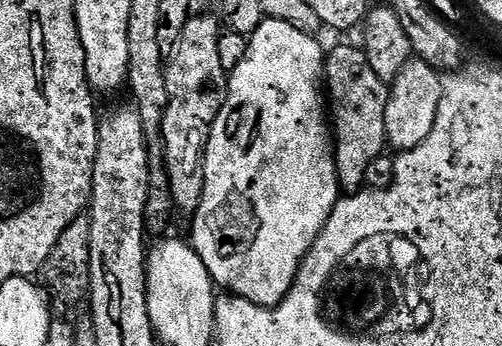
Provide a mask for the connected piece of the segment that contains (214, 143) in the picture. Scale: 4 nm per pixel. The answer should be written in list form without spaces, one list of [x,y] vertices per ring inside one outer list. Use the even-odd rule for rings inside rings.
[[[265,18],[248,41],[246,58],[242,58],[242,62],[238,62],[238,66],[228,77],[228,97],[224,99],[222,110],[212,127],[212,133],[208,135],[208,145],[204,147],[202,169],[204,189],[200,204],[191,217],[193,220],[190,243],[202,258],[207,272],[211,274],[213,283],[219,289],[229,292],[231,295],[246,298],[248,301],[266,308],[276,307],[284,300],[296,280],[300,264],[306,258],[310,246],[314,246],[318,234],[326,226],[337,200],[342,195],[340,180],[336,176],[336,153],[330,127],[330,116],[326,111],[326,77],[324,75],[326,52],[325,49],[320,49],[320,44],[316,39],[317,37],[313,33],[298,30],[294,26],[290,26],[290,22],[278,22]]]

